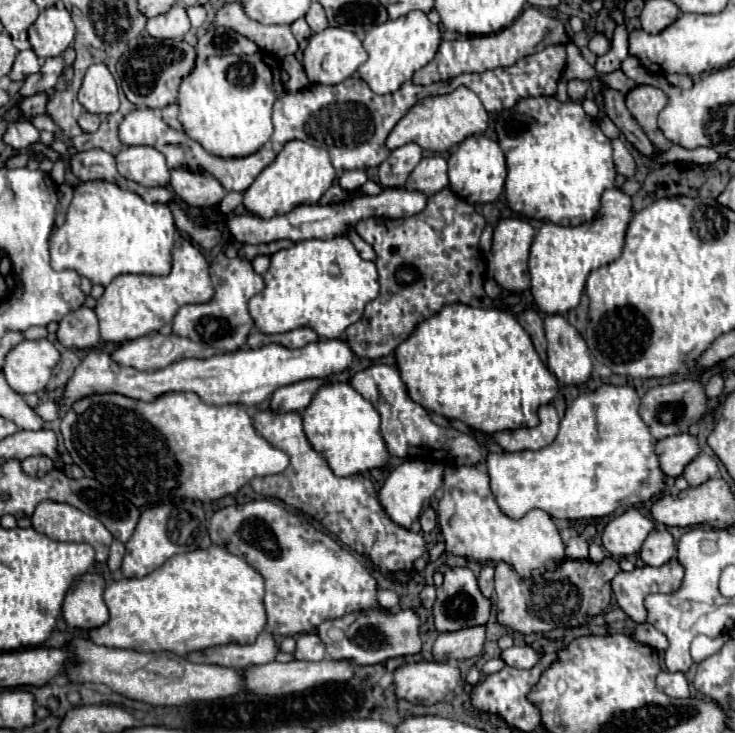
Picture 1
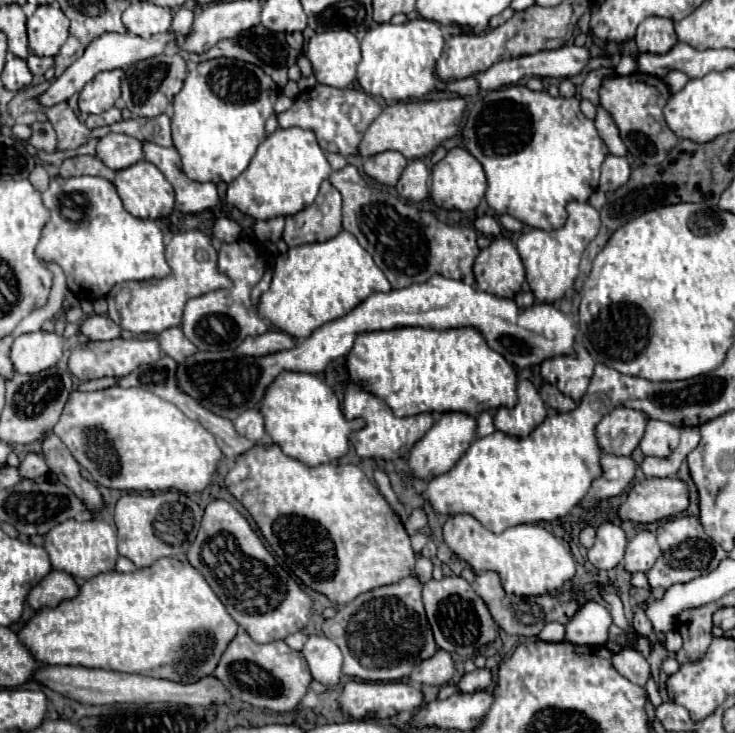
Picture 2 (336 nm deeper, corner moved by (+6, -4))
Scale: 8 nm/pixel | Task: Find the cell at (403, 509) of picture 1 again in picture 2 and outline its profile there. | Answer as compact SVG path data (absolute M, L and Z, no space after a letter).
M442 413L440 421L430 427L430 431L412 447L410 453L410 467L416 477L428 481L436 475L442 475L454 467L454 463L466 453L470 443L476 439L476 417L466 415L466 413Z

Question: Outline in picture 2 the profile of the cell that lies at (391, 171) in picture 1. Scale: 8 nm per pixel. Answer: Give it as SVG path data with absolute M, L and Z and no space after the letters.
M384 151L384 153L372 155L364 161L366 175L370 175L372 179L376 179L378 183L388 185L388 187L396 185L404 167L406 167L406 159L398 151Z

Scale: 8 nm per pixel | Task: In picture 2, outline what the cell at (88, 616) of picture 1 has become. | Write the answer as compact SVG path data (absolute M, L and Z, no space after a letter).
M50 571L42 583L34 585L26 595L28 605L38 611L40 607L54 607L64 599L72 599L78 595L78 585L74 583L72 575L64 571Z

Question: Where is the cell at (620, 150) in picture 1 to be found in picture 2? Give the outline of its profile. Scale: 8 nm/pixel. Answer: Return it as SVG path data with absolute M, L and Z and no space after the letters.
M608 155L602 163L602 175L600 175L598 189L604 193L616 191L618 187L626 185L628 179L630 179L630 165L628 165L626 157Z

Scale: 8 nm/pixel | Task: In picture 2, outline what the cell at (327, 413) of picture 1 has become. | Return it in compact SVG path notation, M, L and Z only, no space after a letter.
M282 371L282 375L270 383L270 391L266 391L266 399L262 399L258 411L262 411L262 417L266 419L266 433L272 443L280 445L288 457L294 457L310 467L342 457L348 451L350 431L364 427L362 419L348 421L344 417L336 395L322 379L290 371Z

